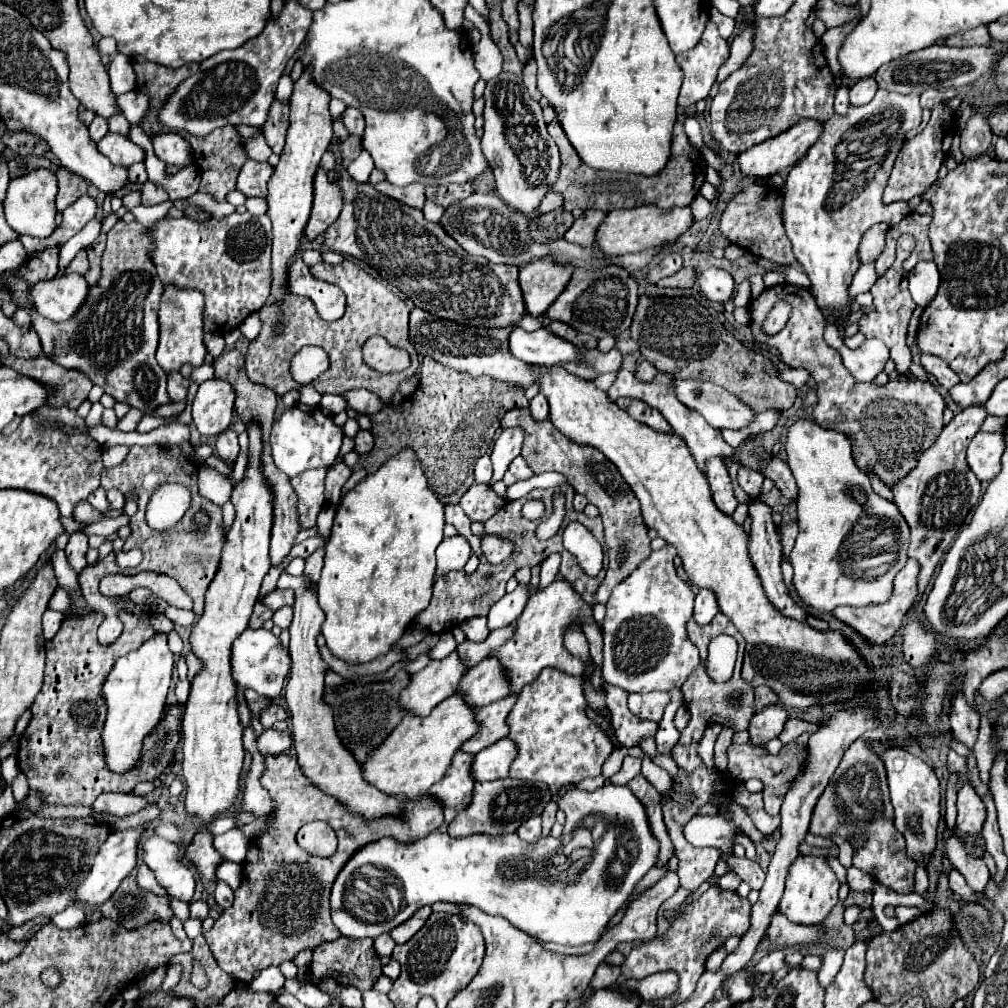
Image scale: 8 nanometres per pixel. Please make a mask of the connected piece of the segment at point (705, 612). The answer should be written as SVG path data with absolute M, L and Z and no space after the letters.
M700 588L694 600L694 620L698 624L706 624L710 622L714 616L718 614L718 602L716 602L716 594L708 588Z

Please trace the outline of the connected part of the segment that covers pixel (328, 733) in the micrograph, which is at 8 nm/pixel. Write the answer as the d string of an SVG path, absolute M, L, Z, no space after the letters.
M283 571L277 582L278 589L294 588L296 590L296 602L294 602L294 620L290 624L290 656L292 656L292 672L286 684L286 704L290 708L292 716L292 736L294 736L294 748L296 758L300 764L302 774L318 786L324 794L336 798L350 814L356 814L364 820L378 820L384 816L402 816L406 812L406 806L402 798L386 796L376 786L370 786L362 778L362 768L356 762L356 758L350 754L350 750L342 744L336 728L330 706L322 702L324 692L324 676L330 670L328 664L318 654L316 636L320 634L320 626L324 622L324 612L318 606L316 590L310 590L306 586L306 578L302 576L290 576Z

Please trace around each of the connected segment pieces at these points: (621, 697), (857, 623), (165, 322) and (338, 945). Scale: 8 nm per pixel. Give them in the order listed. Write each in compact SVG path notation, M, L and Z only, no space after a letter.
M604 684L604 690L606 690L608 708L612 712L612 726L614 726L616 738L622 746L626 746L626 748L638 746L640 738L656 734L656 730L658 730L656 722L642 720L642 718L630 714L630 710L626 706L626 696L628 696L626 692L622 692L616 686L606 686L606 684Z
M912 558L906 562L906 566L900 570L900 574L894 578L894 590L892 596L878 606L868 606L868 608L850 608L850 606L840 606L832 612L834 618L842 620L846 626L854 628L868 644L876 646L876 644L884 644L888 642L898 628L902 626L902 620L906 616L906 612L910 610L910 602L914 602L914 594L916 594L916 586L914 586L914 578L918 578L918 562L914 562Z
M174 284L164 286L158 322L160 322L160 346L156 352L158 364L170 372L178 372L182 364L200 366L206 356L206 346L202 342L202 312L204 312L204 296L192 288L178 288Z
M340 936L334 942L322 942L320 946L314 948L310 974L312 974L314 986L320 986L324 980L332 978L332 980L336 980L342 986L354 986L360 992L364 992L364 990L370 990L374 986L374 982L380 978L382 964L380 964L378 954L374 952L372 938L362 938L360 940L360 938Z

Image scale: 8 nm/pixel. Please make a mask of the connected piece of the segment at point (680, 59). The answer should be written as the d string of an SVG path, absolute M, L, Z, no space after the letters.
M708 22L702 40L686 54L676 56L676 62L684 70L684 82L678 96L680 108L688 108L698 100L708 98L718 68L728 60L728 56L730 56L728 42L722 36L718 36L716 24Z

